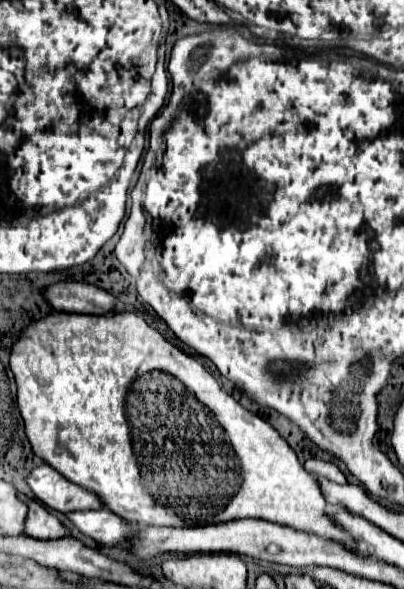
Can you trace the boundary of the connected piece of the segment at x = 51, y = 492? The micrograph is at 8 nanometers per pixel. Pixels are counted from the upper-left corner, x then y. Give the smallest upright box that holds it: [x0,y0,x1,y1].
[28,463,102,513]

